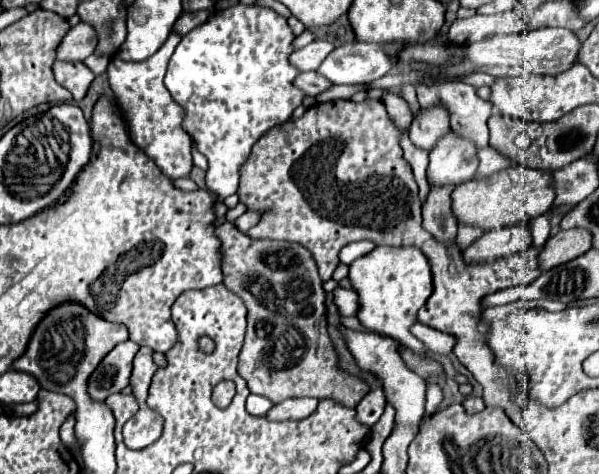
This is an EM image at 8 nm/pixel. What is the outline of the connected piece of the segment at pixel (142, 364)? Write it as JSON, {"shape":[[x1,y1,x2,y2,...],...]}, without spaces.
{"shape":[[142,346,138,350,138,354,136,354,136,358,134,358,134,370,132,370,130,384,134,388,134,396,138,398,140,404,144,404,146,394,148,394,148,386,150,386,150,380,152,380,152,376,158,370,158,366,152,360,152,354,154,354,152,348]]}

